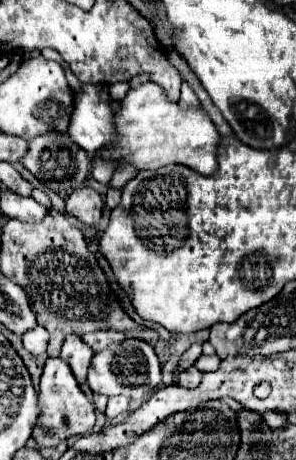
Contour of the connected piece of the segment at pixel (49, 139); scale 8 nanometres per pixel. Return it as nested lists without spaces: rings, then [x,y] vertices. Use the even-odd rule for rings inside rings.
[[[49,133],[29,141],[29,153],[21,159],[21,163],[51,191],[67,191],[67,193],[71,193],[73,189],[81,189],[91,171],[89,155],[81,147],[77,147],[69,135],[61,133]]]

